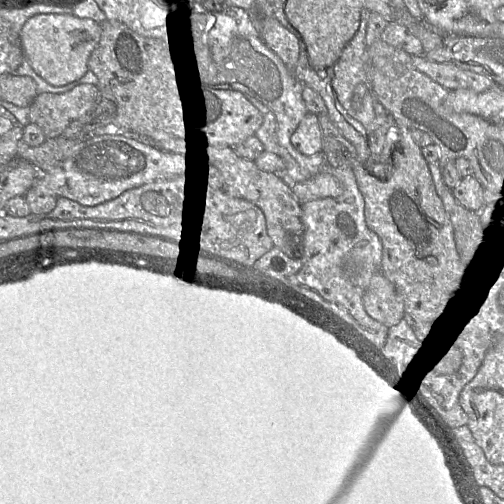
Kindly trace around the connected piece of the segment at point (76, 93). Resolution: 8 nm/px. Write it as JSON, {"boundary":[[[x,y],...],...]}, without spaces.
{"boundary":[[[80,84],[65,93],[41,93],[30,105],[30,121],[39,126],[48,139],[57,138],[62,136],[71,122],[86,115],[98,100],[99,88],[93,84]]]}

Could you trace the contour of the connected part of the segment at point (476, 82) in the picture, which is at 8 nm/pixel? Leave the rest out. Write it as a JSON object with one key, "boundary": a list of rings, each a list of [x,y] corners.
{"boundary":[[[412,55],[412,63],[417,70],[449,91],[469,89],[482,93],[498,87],[486,76],[461,69],[454,64],[431,61],[424,55]]]}

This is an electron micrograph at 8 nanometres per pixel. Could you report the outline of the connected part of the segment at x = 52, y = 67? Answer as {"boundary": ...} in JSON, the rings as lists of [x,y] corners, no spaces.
{"boundary":[[[38,14],[24,24],[21,44],[33,70],[52,86],[64,86],[80,80],[89,70],[88,60],[99,43],[101,23],[74,14]]]}

